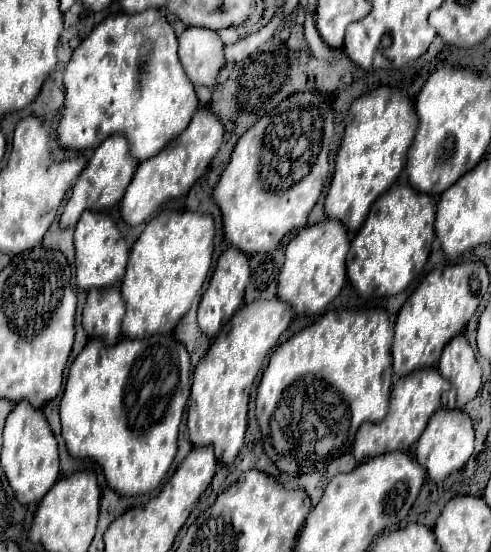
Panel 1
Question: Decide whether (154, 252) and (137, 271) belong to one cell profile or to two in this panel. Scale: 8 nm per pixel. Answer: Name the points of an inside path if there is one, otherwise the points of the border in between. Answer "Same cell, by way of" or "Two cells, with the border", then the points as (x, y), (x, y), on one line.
Same cell, by way of (144, 261)

